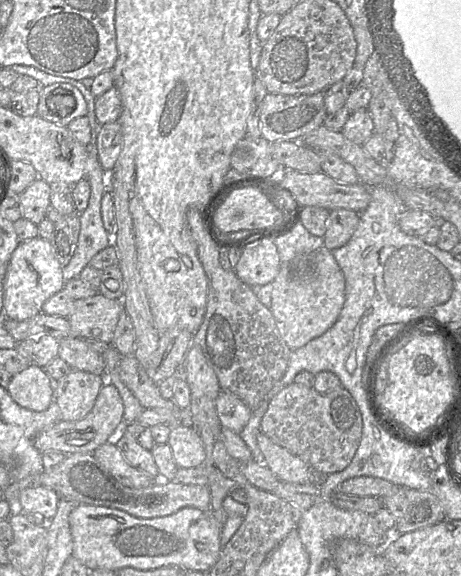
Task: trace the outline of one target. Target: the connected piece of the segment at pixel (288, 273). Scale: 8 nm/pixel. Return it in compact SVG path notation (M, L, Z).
M321 247L313 254L297 256L289 263L281 262L281 269L272 282L271 312L275 318L282 337L291 350L306 345L312 339L323 335L337 321L346 299L346 283L344 274L331 250Z

